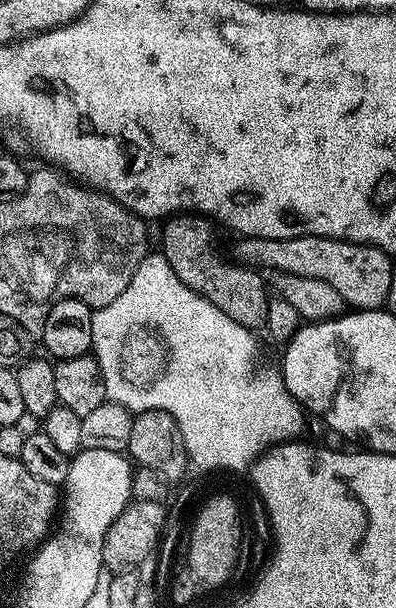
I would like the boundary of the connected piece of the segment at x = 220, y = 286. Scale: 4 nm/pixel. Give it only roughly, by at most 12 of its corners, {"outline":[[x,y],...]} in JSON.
{"outline":[[165,219],[160,252],[192,292],[255,332],[263,275],[214,254],[209,228]]}

